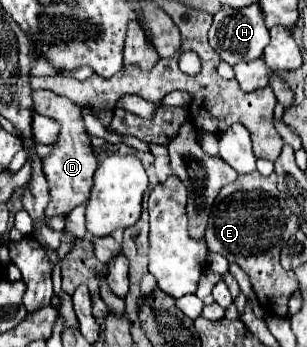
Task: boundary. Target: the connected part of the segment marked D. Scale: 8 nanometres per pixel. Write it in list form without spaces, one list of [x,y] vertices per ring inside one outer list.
[[[37,90],[33,92],[33,110],[37,114],[49,116],[61,122],[59,140],[53,144],[53,152],[43,160],[43,172],[49,182],[49,194],[51,194],[51,202],[45,210],[45,216],[47,218],[67,216],[73,208],[77,208],[79,204],[85,204],[91,196],[93,174],[97,168],[95,150],[89,146],[89,136],[85,132],[83,118],[81,118],[81,108],[75,106],[71,100],[57,96],[51,90]]]

